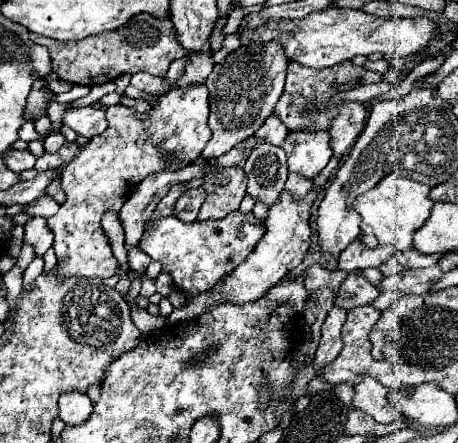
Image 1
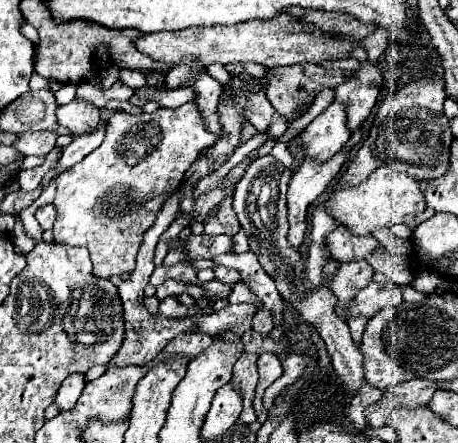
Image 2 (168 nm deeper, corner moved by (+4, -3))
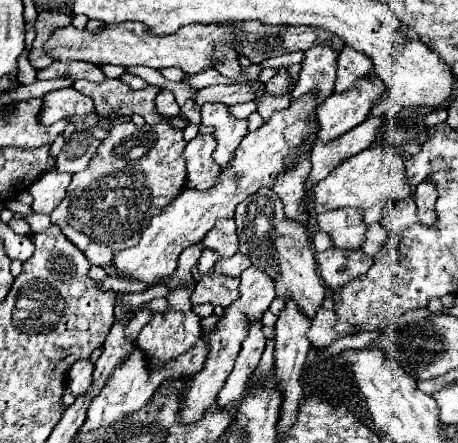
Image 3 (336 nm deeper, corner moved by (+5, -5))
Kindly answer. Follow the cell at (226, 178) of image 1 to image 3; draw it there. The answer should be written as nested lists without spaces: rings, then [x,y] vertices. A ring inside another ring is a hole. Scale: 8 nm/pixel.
[[[218,220],[218,224],[208,232],[208,236],[202,242],[206,248],[216,250],[222,258],[234,256],[238,252],[238,236],[234,220]]]

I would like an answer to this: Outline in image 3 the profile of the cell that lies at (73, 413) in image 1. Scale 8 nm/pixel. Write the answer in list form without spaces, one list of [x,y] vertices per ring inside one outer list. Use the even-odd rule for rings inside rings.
[[[84,358],[84,360],[76,360],[68,374],[66,374],[66,386],[74,392],[74,396],[80,396],[82,392],[88,390],[88,386],[92,384],[92,372],[94,372],[94,364]]]

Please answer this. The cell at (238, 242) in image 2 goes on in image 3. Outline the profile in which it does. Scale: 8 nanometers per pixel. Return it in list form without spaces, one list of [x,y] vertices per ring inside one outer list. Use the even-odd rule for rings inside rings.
[[[204,249],[198,261],[199,272],[201,274],[205,274],[212,269],[216,261],[218,261],[217,258],[220,259],[218,253],[214,254],[213,250],[211,249]]]

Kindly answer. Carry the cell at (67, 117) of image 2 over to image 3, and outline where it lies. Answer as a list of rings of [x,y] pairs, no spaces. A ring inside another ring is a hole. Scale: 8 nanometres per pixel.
[[[74,88],[54,90],[42,96],[42,110],[40,110],[40,124],[50,126],[62,118],[78,114],[80,118],[86,114],[94,114],[94,104],[88,96],[76,92]]]

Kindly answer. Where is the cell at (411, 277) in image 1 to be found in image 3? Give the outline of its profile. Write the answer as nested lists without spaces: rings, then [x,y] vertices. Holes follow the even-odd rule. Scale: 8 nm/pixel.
[[[328,296],[322,302],[322,308],[318,310],[318,314],[312,318],[312,326],[308,330],[308,340],[312,342],[312,346],[316,348],[326,348],[330,346],[334,340],[338,340],[338,336],[334,336],[334,324],[336,324],[336,312],[334,312],[334,298]]]

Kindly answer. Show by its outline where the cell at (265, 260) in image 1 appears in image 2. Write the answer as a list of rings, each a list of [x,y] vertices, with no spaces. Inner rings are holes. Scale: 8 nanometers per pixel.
[[[337,152],[329,162],[323,164],[305,158],[299,170],[293,174],[287,190],[287,216],[289,216],[287,242],[291,244],[291,248],[297,250],[303,242],[309,204],[333,184],[345,160],[347,160],[347,152]]]

